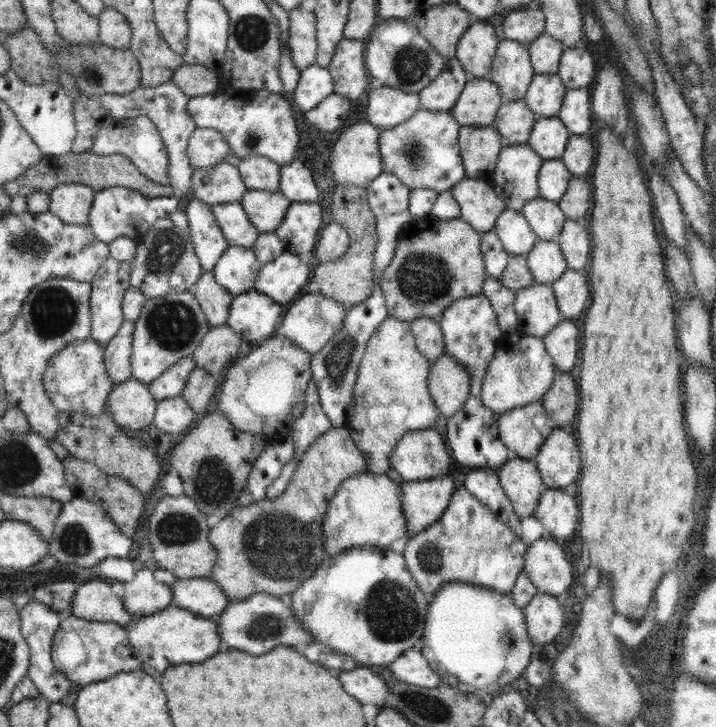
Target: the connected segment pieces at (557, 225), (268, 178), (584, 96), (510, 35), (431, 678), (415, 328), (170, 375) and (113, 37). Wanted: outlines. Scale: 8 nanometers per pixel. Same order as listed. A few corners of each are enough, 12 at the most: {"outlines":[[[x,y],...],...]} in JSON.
{"outlines":[[[539,196],[522,214],[539,240],[558,243],[567,217]],[[253,155],[237,167],[247,189],[278,192],[281,166]],[[567,89],[557,117],[571,135],[592,128],[591,92]],[[537,8],[514,10],[503,22],[505,38],[529,47],[544,33]],[[421,652],[390,663],[400,682],[436,688],[441,680]],[[438,320],[410,323],[418,352],[433,363],[445,354]],[[181,358],[147,385],[157,401],[181,396],[196,366]],[[117,10],[97,16],[100,42],[128,49],[132,27]]]}

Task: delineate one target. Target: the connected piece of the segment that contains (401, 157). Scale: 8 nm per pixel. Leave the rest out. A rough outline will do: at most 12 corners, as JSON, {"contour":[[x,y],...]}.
{"contour":[[449,111],[379,135],[383,173],[409,189],[467,177]]}

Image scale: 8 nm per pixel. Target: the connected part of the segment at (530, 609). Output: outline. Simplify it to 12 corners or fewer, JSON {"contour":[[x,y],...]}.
{"contour":[[536,593],[525,606],[533,644],[552,642],[565,626],[561,599]]}

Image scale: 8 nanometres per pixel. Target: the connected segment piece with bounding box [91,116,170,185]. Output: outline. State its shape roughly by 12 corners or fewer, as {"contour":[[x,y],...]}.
{"contour":[[147,116],[102,120],[92,154],[123,155],[170,184],[167,149]]}

